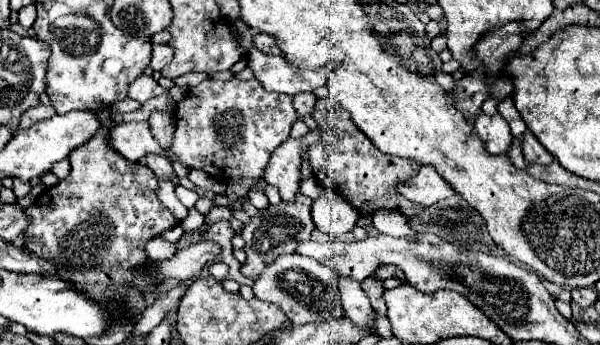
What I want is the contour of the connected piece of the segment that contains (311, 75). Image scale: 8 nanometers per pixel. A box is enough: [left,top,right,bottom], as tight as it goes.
[234,20,330,96]

